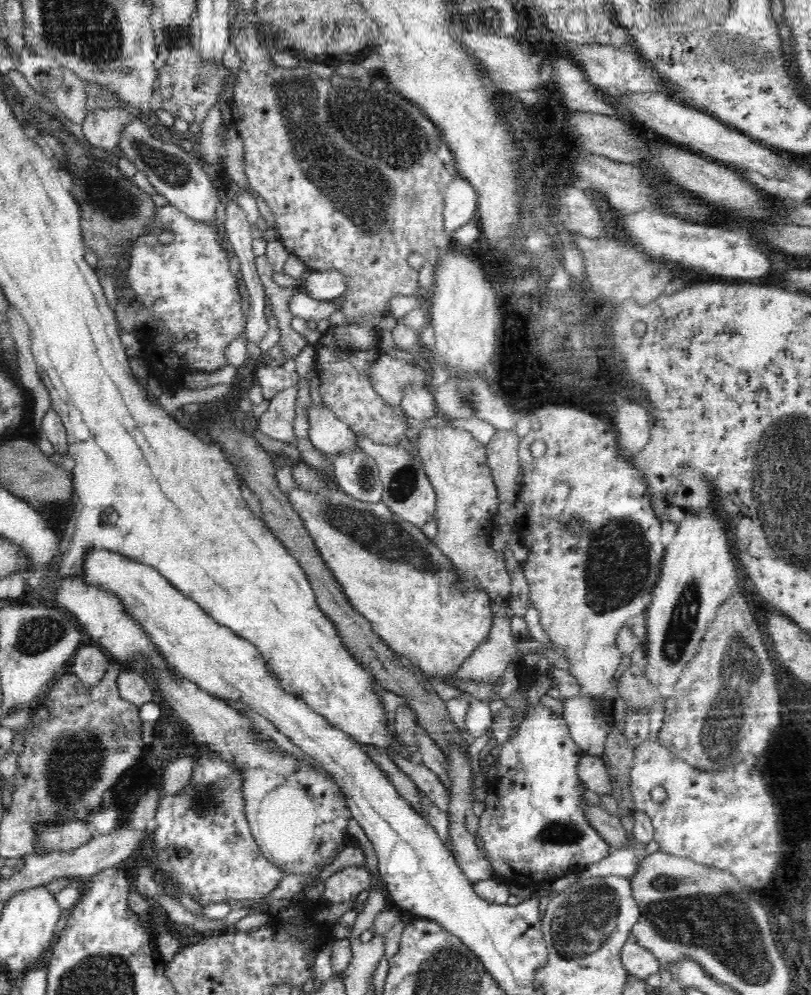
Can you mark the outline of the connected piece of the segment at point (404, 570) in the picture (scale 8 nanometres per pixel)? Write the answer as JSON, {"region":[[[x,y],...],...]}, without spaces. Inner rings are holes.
{"region":[[[333,484],[333,492],[327,493],[322,497],[314,497],[314,495],[308,495],[306,491],[296,488],[288,497],[290,504],[293,505],[293,509],[300,514],[302,520],[304,521],[305,528],[309,531],[309,534],[314,539],[316,547],[324,560],[328,568],[334,573],[338,583],[342,585],[346,597],[350,599],[352,605],[362,614],[368,621],[371,622],[371,627],[376,631],[376,634],[380,635],[392,649],[394,649],[398,655],[404,656],[412,666],[416,666],[418,670],[422,670],[424,674],[427,674],[431,678],[436,678],[436,681],[445,682],[466,692],[466,694],[471,694],[473,698],[477,698],[482,702],[494,702],[494,700],[500,700],[500,694],[498,694],[498,684],[504,682],[504,678],[500,675],[497,679],[493,681],[476,681],[476,679],[458,679],[456,674],[460,672],[462,664],[472,656],[472,652],[482,646],[484,642],[488,642],[490,638],[490,632],[492,632],[492,626],[495,618],[495,612],[493,611],[492,603],[490,600],[490,595],[484,587],[480,585],[474,585],[473,587],[468,587],[467,589],[462,589],[460,582],[462,582],[462,577],[460,577],[460,571],[456,569],[454,561],[448,558],[448,555],[442,553],[440,547],[436,545],[434,540],[430,540],[422,528],[403,520],[402,517],[398,516],[384,501],[380,500],[378,502],[366,502],[361,500],[356,500],[351,498],[348,494],[342,492],[337,485]]]}

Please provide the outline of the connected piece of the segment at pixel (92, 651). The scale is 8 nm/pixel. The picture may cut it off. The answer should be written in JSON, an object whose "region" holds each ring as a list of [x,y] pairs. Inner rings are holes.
{"region":[[[85,641],[73,654],[69,665],[73,672],[84,681],[84,685],[93,685],[101,676],[104,676],[108,663],[108,658],[102,652],[102,646]]]}

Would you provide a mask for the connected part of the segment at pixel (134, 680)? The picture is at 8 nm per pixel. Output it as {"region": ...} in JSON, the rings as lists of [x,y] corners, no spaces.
{"region":[[[123,669],[118,676],[120,696],[138,706],[159,700],[158,696],[154,694],[154,688],[150,679],[142,676],[140,672]]]}

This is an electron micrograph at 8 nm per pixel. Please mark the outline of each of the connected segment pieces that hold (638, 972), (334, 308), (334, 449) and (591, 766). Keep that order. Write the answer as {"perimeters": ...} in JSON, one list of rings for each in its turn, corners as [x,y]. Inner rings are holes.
{"perimeters":[[[[627,942],[620,950],[621,960],[627,973],[632,973],[638,978],[647,979],[660,972],[660,962],[657,956],[648,948],[638,944]]],[[[304,289],[296,292],[289,301],[289,308],[293,316],[299,316],[304,320],[315,320],[322,326],[327,325],[330,316],[344,314],[344,307],[337,300],[317,301],[308,296]]],[[[324,401],[310,402],[306,408],[306,418],[308,418],[309,439],[316,450],[332,456],[346,452],[346,450],[356,450],[358,448],[356,435],[353,430],[342,419],[332,411],[330,405]]],[[[585,753],[578,766],[578,775],[590,792],[600,796],[613,796],[614,785],[602,756]]]]}

